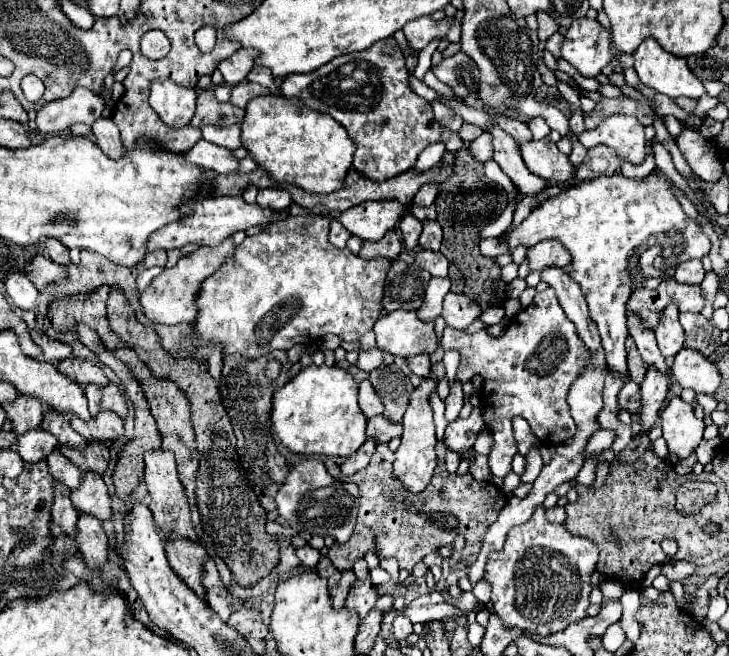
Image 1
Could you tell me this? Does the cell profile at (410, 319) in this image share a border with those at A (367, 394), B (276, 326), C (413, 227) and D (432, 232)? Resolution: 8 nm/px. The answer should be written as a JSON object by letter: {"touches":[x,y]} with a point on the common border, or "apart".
{"A":"apart","B":{"touches":[375,337]},"C":"apart","D":"apart"}

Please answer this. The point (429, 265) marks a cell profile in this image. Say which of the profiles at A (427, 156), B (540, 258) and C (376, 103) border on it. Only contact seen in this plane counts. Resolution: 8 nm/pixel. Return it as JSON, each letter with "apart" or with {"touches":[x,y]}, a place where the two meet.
{"A":"apart","B":"apart","C":"apart"}

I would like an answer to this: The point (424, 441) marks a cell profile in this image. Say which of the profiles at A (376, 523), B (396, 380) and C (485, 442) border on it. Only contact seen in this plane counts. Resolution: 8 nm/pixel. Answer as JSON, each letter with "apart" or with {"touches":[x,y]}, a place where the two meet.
{"A":{"touches":[401,481]},"B":{"touches":[408,404]},"C":"apart"}

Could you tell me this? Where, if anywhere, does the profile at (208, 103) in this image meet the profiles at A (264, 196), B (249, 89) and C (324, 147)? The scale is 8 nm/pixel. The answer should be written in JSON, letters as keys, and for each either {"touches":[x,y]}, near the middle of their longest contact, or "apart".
{"A":"apart","B":{"touches":[235,105]},"C":{"touches":[244,115]}}

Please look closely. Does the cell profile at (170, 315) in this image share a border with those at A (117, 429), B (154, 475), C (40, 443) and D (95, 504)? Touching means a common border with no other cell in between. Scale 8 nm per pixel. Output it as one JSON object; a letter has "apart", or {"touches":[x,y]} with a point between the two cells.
{"A":"apart","B":"apart","C":"apart","D":"apart"}

